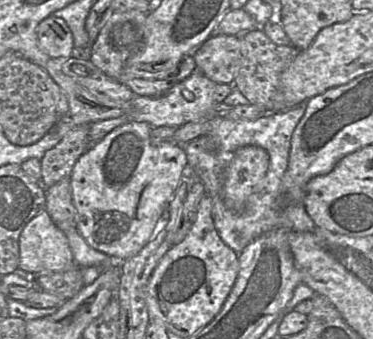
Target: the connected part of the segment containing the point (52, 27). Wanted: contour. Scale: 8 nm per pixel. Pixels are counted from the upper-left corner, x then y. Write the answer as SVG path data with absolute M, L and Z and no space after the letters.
M48 16L36 27L40 49L51 58L69 58L74 53L74 40L67 23L59 17Z

